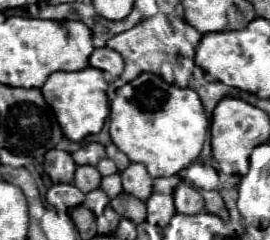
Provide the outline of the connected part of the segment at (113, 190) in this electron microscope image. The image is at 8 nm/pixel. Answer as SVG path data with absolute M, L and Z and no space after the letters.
M116 172L116 174L110 174L110 176L104 176L102 178L102 184L100 184L100 188L108 194L108 198L114 198L114 196L118 196L120 192L122 192L122 182L120 182L120 174Z

